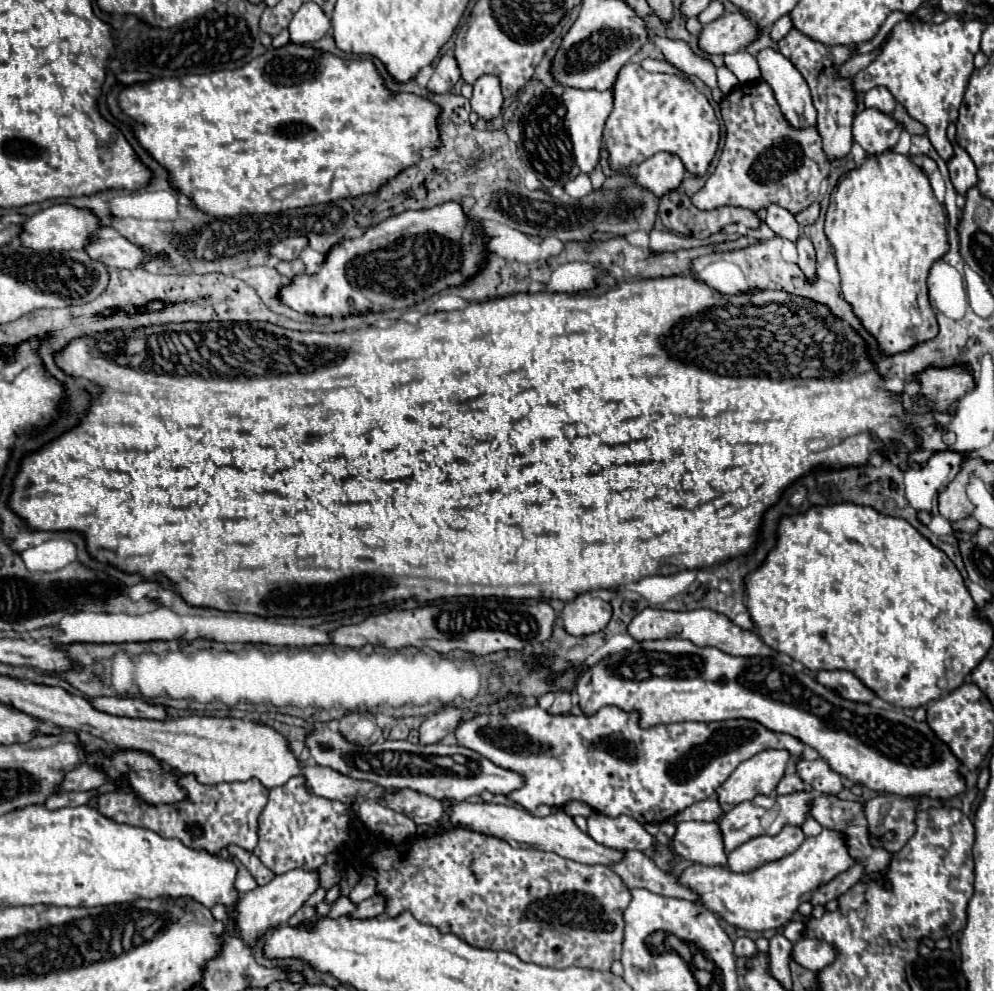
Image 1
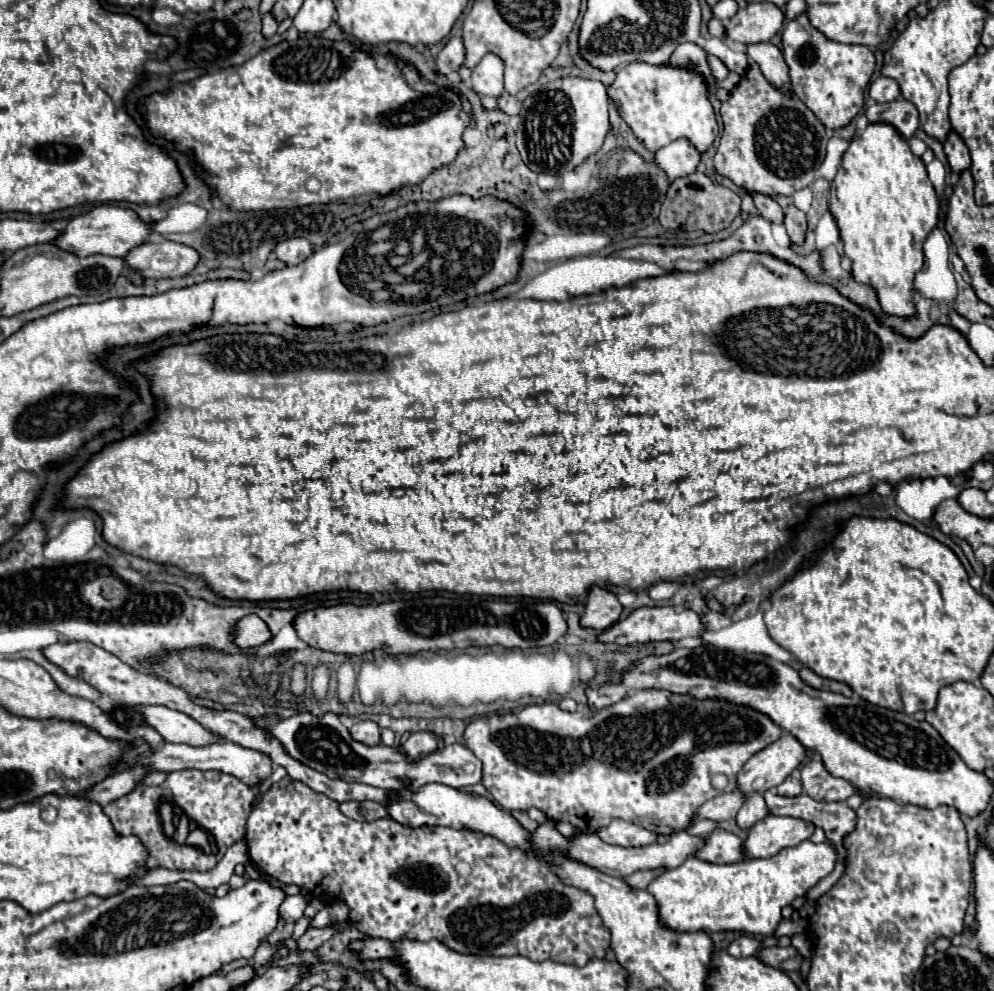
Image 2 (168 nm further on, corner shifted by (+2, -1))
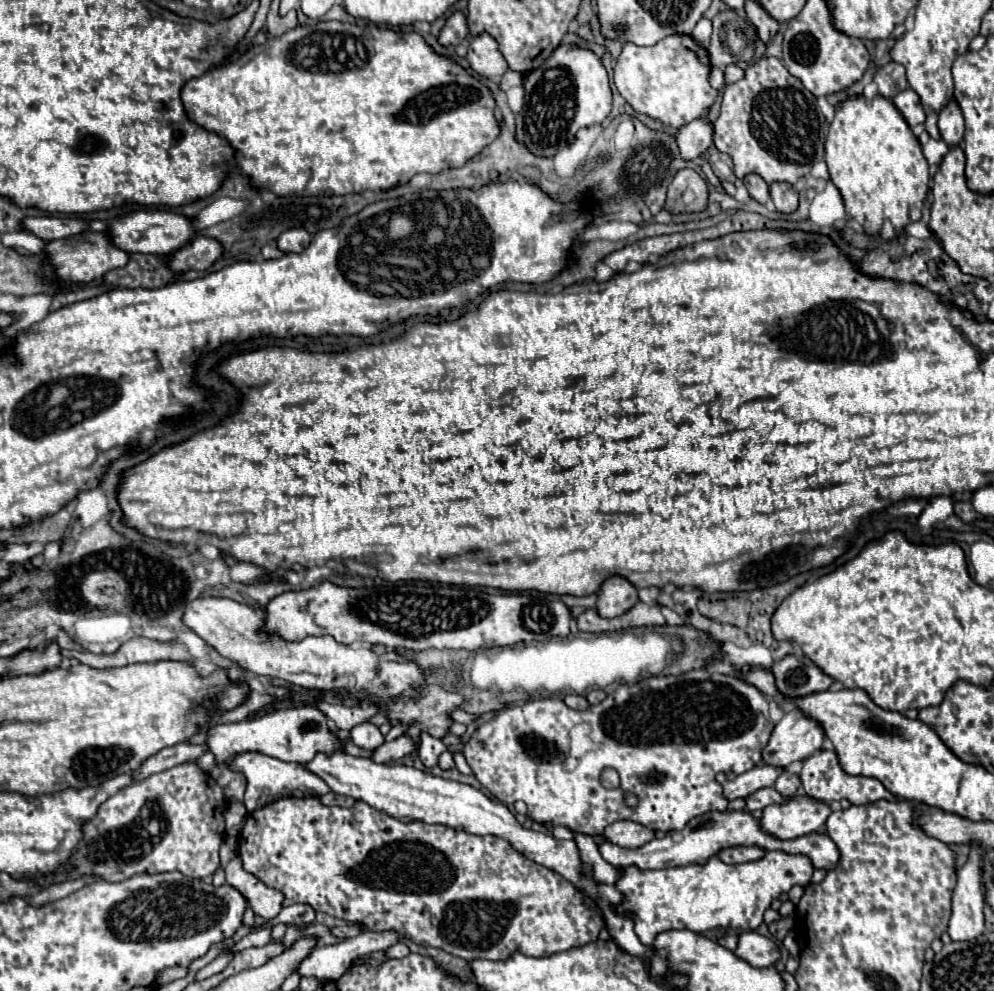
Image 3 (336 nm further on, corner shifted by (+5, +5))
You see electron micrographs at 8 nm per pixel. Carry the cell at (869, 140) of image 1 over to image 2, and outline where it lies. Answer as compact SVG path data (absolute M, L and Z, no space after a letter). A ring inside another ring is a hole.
M896 99L892 103L874 103L864 113L868 123L888 123L892 125L906 141L918 129L918 111L912 103L904 99Z

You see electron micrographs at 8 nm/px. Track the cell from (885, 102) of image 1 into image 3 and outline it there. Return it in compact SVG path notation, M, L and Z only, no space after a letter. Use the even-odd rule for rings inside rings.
M895 61L879 67L879 71L875 75L875 83L879 87L879 93L887 99L895 97L897 93L901 93L903 89L909 87L907 77L905 77L905 67Z

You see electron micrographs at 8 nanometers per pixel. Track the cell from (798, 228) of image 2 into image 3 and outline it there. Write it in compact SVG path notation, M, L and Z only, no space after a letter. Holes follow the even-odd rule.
M771 183L769 193L771 193L771 199L773 199L777 211L781 211L781 213L791 213L799 205L797 191L791 183Z

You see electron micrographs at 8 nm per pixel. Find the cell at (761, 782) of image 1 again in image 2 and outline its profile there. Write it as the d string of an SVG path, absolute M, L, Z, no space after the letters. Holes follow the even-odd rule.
M780 737L746 761L746 765L736 775L736 789L744 795L752 795L778 787L804 757L806 749L796 737Z

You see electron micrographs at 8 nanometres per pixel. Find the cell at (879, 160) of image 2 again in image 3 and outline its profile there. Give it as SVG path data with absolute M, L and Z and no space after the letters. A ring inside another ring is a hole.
M855 95L841 101L835 107L835 117L829 123L829 131L825 137L825 161L831 171L833 185L841 191L845 199L847 215L851 215L851 219L857 221L867 233L877 235L885 219L889 219L895 225L897 235L903 233L903 227L907 223L921 221L923 199L929 189L929 165L909 123L891 99L875 95L873 101L867 103L863 95Z

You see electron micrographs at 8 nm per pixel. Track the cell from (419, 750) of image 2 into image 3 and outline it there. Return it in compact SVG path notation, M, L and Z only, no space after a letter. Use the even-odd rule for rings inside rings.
M401 735L395 741L383 743L379 749L375 749L371 753L371 761L377 761L377 763L393 763L393 761L405 757L405 755L411 755L413 751L415 751L415 743L407 735Z

